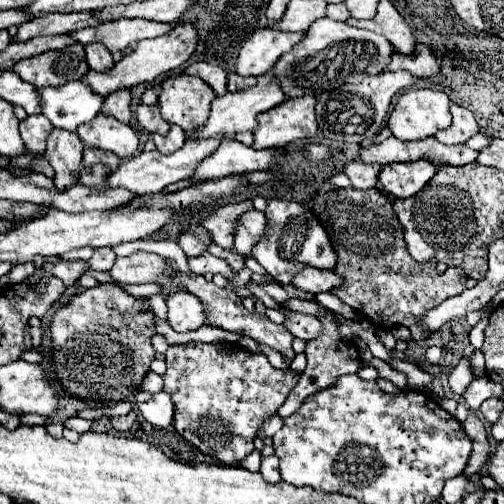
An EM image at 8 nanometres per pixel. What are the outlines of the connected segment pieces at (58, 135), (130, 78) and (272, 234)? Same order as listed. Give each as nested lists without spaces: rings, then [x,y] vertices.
[[[53,129],[51,135],[47,137],[47,149],[45,149],[45,159],[51,163],[55,169],[53,183],[57,189],[69,189],[71,185],[77,183],[75,173],[81,167],[81,157],[83,157],[83,141],[79,141],[79,135],[75,131],[65,131],[65,129]]]
[[[183,23],[183,25],[177,25],[175,29],[171,29],[171,33],[165,33],[163,37],[139,41],[135,51],[131,51],[119,63],[115,63],[113,69],[103,71],[103,73],[87,71],[87,75],[83,75],[81,81],[87,81],[87,85],[91,85],[91,89],[95,89],[95,93],[99,93],[101,97],[107,97],[109,93],[113,93],[117,89],[131,89],[131,87],[135,87],[139,83],[153,81],[161,73],[167,73],[171,69],[181,67],[191,57],[191,53],[195,51],[195,45],[197,45],[195,27],[191,23]]]
[[[271,199],[267,209],[267,229],[261,241],[253,247],[253,257],[265,267],[265,271],[279,281],[281,285],[289,285],[291,277],[303,267],[317,267],[317,269],[333,269],[337,263],[337,255],[329,243],[329,237],[323,225],[305,209],[303,203]]]

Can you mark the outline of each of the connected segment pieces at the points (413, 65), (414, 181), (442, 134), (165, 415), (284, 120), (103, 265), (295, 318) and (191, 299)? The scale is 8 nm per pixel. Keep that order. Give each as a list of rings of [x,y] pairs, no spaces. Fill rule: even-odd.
[[[423,43],[415,45],[415,53],[403,55],[403,53],[393,53],[387,71],[399,71],[405,69],[413,77],[433,77],[439,71],[439,65],[431,53],[431,49]]]
[[[429,161],[415,163],[391,163],[379,173],[379,187],[397,199],[415,195],[437,173],[437,167]]]
[[[451,105],[451,115],[453,115],[453,123],[449,129],[439,131],[435,137],[445,143],[445,145],[457,145],[457,143],[465,143],[469,137],[479,133],[479,125],[475,121],[475,115],[459,105]]]
[[[161,391],[161,393],[155,393],[149,401],[145,403],[139,403],[139,411],[141,415],[155,427],[161,427],[161,429],[167,429],[173,425],[173,401],[171,397]]]
[[[305,95],[297,99],[287,99],[281,105],[261,113],[259,129],[253,135],[253,149],[275,149],[285,147],[297,139],[315,137],[315,97]]]
[[[101,247],[101,249],[95,249],[93,257],[89,259],[89,267],[95,269],[95,271],[109,271],[115,263],[117,255],[113,253],[111,247]]]
[[[291,312],[285,320],[285,327],[299,339],[311,341],[315,339],[319,333],[323,333],[323,325],[317,317],[303,314],[300,312]]]
[[[177,291],[167,295],[167,309],[169,309],[169,325],[179,331],[197,331],[199,327],[207,325],[207,313],[203,301],[187,291]]]

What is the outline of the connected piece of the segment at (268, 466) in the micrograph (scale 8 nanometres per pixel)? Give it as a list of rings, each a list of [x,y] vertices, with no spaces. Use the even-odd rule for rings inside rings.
[[[275,455],[263,457],[263,461],[261,461],[261,475],[263,475],[265,481],[269,481],[269,483],[279,483],[279,481],[281,481],[279,457],[275,457]]]

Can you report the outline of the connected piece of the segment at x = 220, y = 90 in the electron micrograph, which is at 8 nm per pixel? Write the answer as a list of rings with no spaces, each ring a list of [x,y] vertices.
[[[191,63],[185,69],[187,75],[195,75],[201,77],[205,83],[209,83],[213,87],[213,91],[221,97],[227,93],[227,73],[217,67],[217,65],[209,65],[209,63]]]

